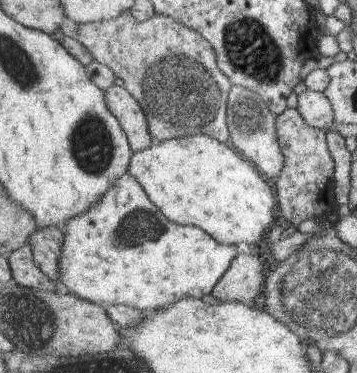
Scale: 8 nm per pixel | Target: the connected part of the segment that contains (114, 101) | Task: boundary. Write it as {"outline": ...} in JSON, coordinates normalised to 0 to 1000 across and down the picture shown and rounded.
{"outline":[[[347,228],[311,231],[297,249],[305,292],[342,327],[345,346],[353,346],[364,391],[378,408],[417,399],[434,373],[398,276]]]}

